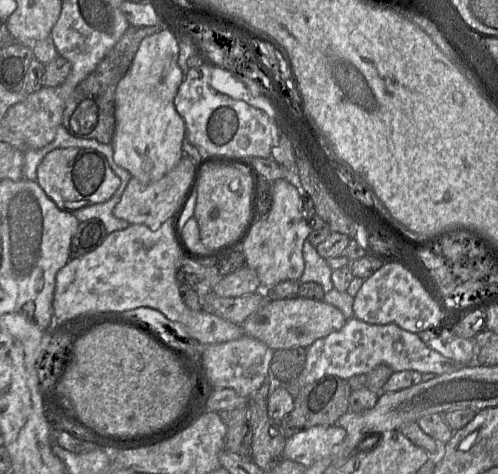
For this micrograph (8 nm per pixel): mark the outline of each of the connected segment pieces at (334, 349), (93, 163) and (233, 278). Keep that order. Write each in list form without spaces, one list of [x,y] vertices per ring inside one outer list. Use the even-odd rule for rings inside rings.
[[[352,317],[346,320],[341,329],[317,339],[306,348],[306,360],[301,374],[293,383],[285,386],[294,393],[295,390],[326,376],[347,380],[354,375],[367,374],[382,364],[389,366],[394,372],[415,370],[434,375],[455,372],[464,367],[482,366],[475,361],[475,354],[472,363],[460,363],[446,358],[430,349],[417,334],[396,324],[369,324]]]
[[[57,148],[42,159],[37,168],[36,182],[59,209],[75,211],[109,200],[121,180],[101,152],[85,148]]]
[[[244,266],[231,275],[223,277],[212,288],[212,292],[225,298],[241,297],[260,290],[262,290],[261,282],[257,273],[247,266]]]

